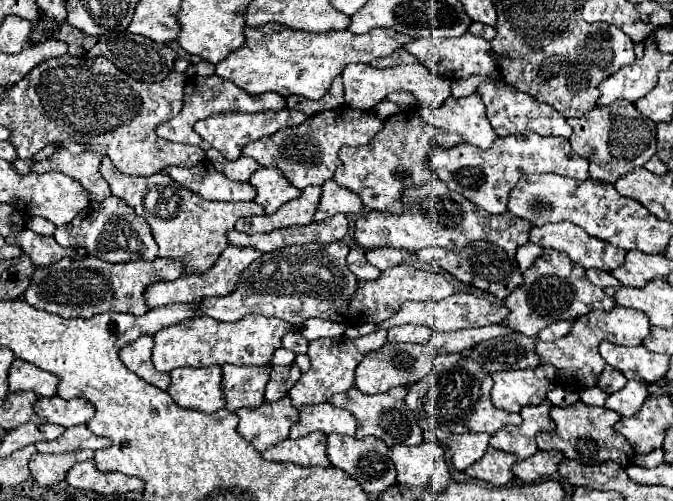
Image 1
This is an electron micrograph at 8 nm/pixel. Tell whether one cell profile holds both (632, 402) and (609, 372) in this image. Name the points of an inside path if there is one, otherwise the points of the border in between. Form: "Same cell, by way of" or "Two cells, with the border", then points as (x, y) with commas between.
Two cells, with the border (608, 394), (613, 394), (614, 392), (617, 392), (618, 390), (620, 390), (620, 388), (623, 388), (629, 381)

